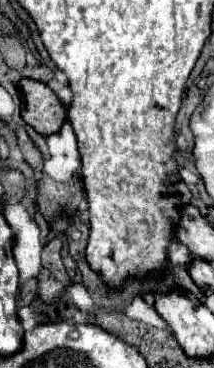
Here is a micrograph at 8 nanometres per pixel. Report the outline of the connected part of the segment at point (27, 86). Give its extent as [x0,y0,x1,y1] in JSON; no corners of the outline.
[21,80,67,136]

